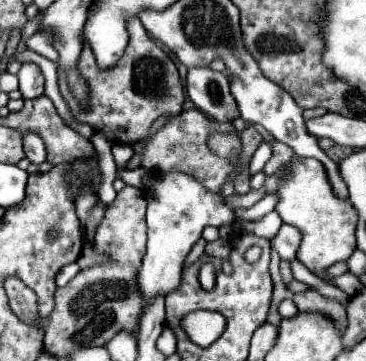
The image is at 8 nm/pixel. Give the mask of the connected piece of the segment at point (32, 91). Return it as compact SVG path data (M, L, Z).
M33 62L23 64L17 76L19 76L19 92L23 94L23 98L39 98L39 96L43 96L45 78L43 78L37 64L33 64Z

